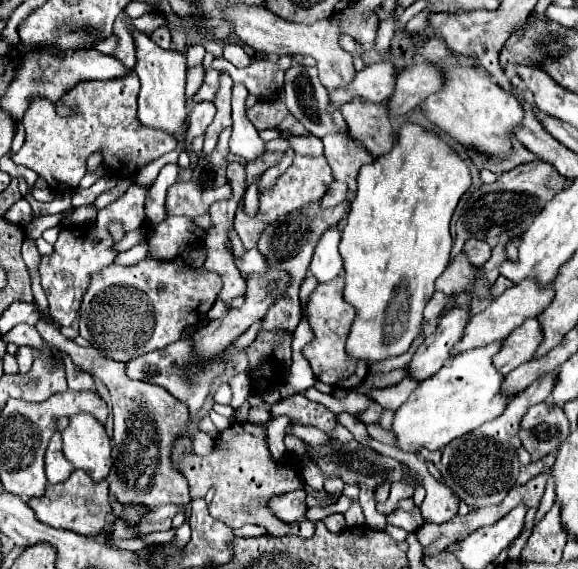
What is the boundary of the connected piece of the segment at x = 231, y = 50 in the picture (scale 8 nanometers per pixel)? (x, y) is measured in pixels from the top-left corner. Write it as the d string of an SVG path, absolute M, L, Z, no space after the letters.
M226 44L223 48L223 57L237 68L247 67L251 63L251 59L239 44Z

